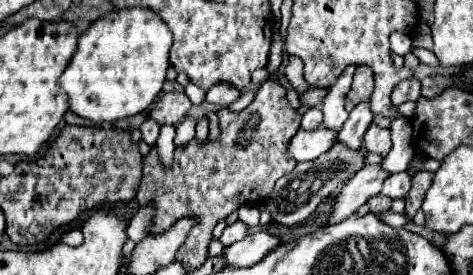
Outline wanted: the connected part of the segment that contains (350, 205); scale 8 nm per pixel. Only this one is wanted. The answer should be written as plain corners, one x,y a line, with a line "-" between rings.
368,164
364,166
354,178
350,178
344,188
336,194
336,202
332,208
332,214
328,218
330,224
338,224
352,216
370,196
380,194
382,182
388,178
386,172
382,172
380,164

